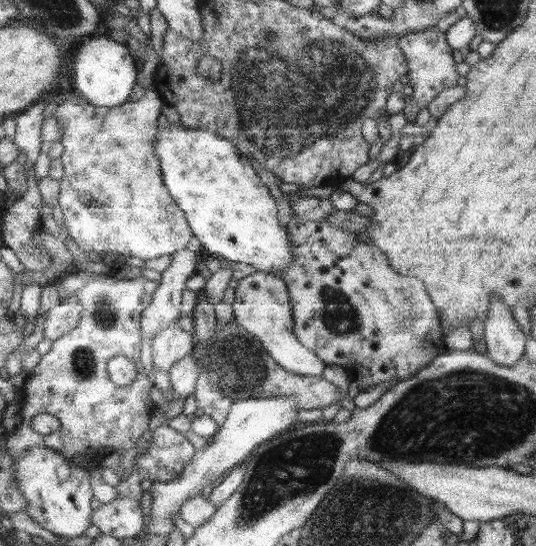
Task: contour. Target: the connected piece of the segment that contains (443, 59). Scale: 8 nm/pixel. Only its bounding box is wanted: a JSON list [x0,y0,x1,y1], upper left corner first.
[399,27,458,121]

